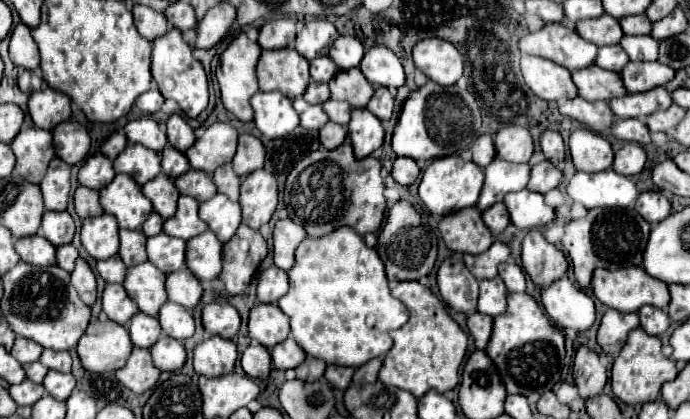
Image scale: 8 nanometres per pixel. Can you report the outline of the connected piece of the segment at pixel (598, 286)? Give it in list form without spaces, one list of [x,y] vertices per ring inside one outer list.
[[[623,267],[617,271],[607,271],[607,269],[597,269],[593,273],[593,293],[595,297],[611,307],[617,309],[621,313],[629,313],[629,311],[639,311],[643,305],[655,305],[661,309],[667,309],[669,305],[669,289],[663,281],[657,281],[655,277],[649,277],[645,273],[643,267]]]

